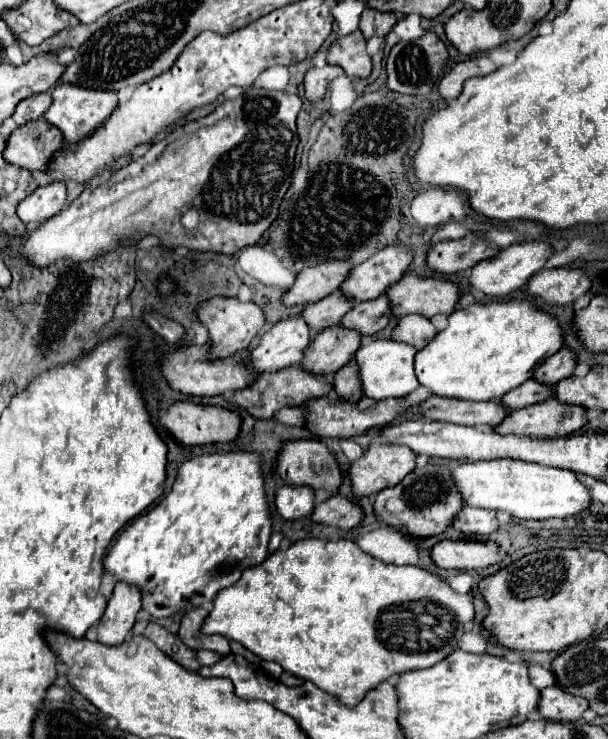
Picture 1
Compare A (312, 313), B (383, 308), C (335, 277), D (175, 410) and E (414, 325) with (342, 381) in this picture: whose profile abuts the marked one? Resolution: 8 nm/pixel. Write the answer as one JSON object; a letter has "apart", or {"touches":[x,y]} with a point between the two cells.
{"A":"apart","B":"apart","C":"apart","D":"apart","E":"apart"}

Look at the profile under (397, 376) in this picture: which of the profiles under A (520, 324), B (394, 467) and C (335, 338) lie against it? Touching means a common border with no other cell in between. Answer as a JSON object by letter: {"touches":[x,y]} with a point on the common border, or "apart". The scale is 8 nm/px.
{"A":{"touches":[414,369]},"B":"apart","C":{"touches":[356,351]}}

